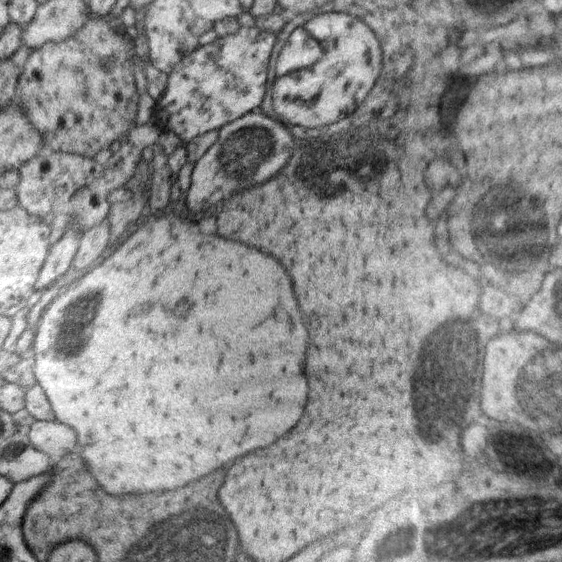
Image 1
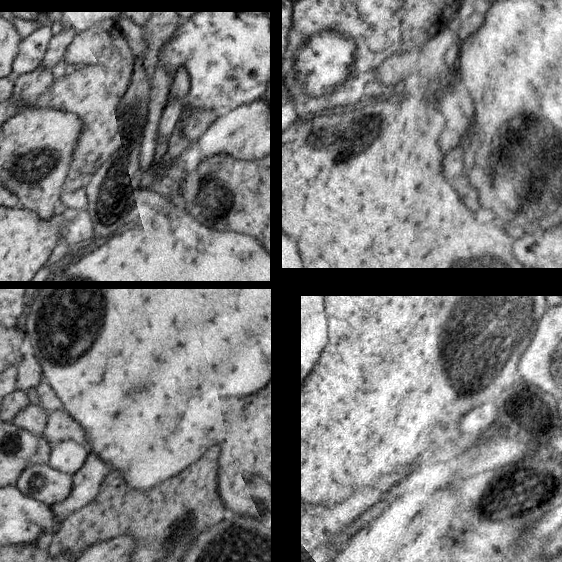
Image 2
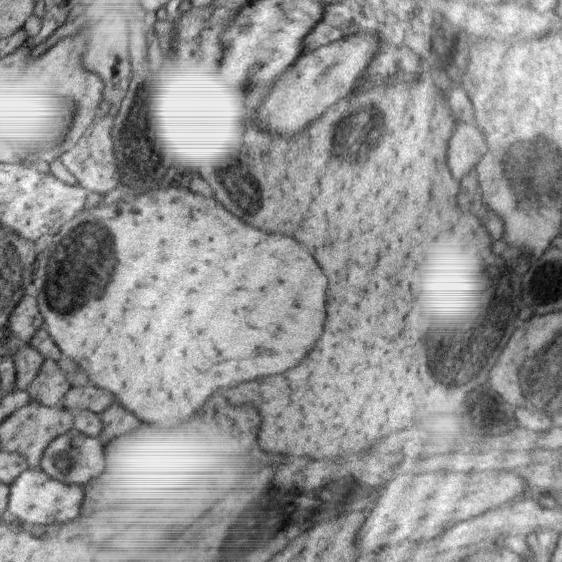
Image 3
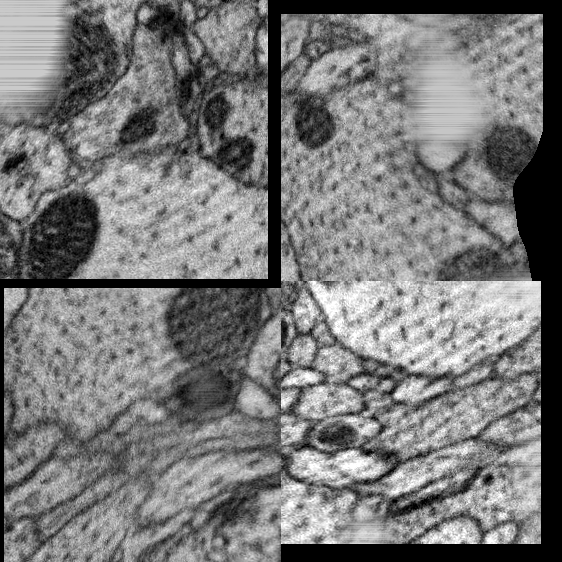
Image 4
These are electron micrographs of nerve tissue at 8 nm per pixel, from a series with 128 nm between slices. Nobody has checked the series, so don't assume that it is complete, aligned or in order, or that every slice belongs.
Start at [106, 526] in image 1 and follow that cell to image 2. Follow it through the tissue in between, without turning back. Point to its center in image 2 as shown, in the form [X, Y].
[164, 523]

